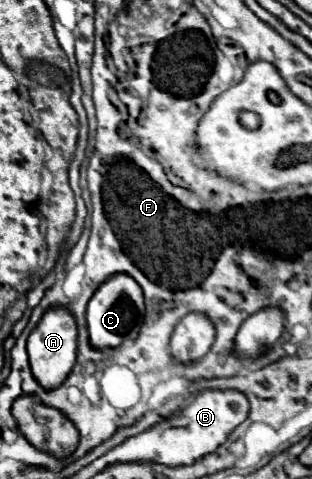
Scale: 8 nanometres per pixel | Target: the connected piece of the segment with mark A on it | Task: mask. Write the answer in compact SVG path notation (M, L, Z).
M54 307L44 313L32 335L28 337L28 357L30 357L30 369L34 379L40 383L42 389L52 391L60 387L66 377L70 375L74 363L76 363L76 321L72 319L70 311L64 307Z

